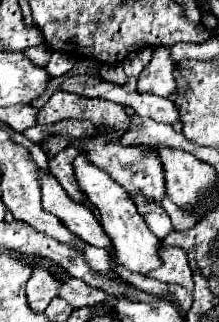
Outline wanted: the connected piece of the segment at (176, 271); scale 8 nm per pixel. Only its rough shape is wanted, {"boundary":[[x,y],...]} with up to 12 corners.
{"boundary":[[161,248],[163,266],[149,272],[193,292],[191,268],[181,248]]}

